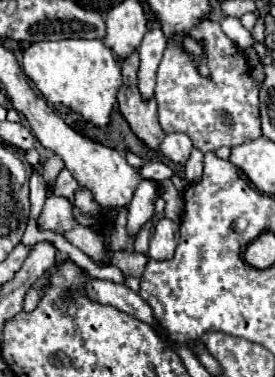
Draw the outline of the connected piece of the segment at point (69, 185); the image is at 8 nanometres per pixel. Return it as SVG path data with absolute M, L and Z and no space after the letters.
M62 169L62 171L60 171L60 175L58 175L58 179L56 179L54 195L62 195L62 197L66 197L66 199L72 203L76 189L80 189L78 181L70 175L70 171L68 171L68 169Z

